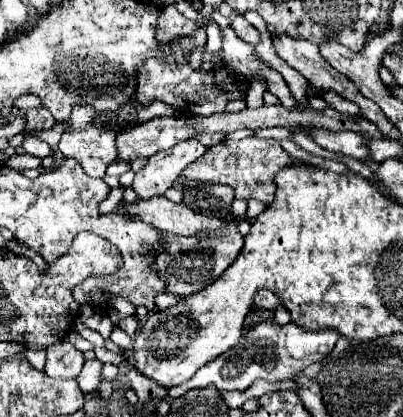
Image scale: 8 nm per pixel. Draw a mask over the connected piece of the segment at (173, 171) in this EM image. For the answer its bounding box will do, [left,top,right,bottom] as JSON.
[132,140,204,200]

